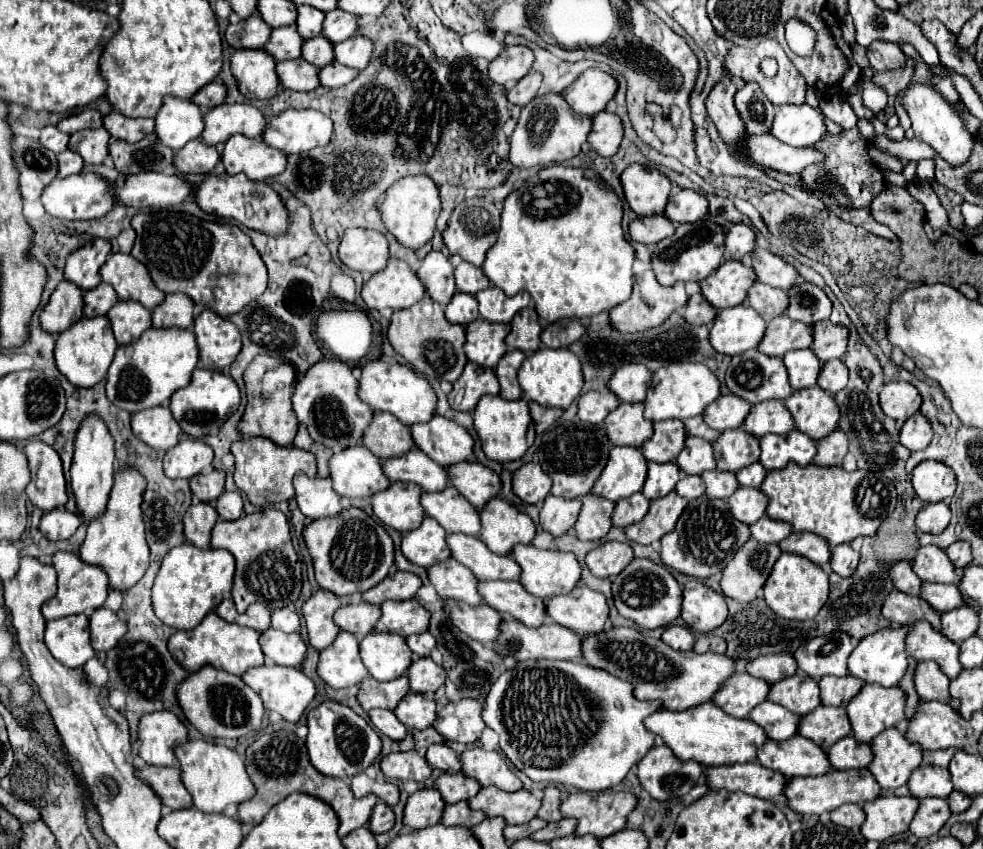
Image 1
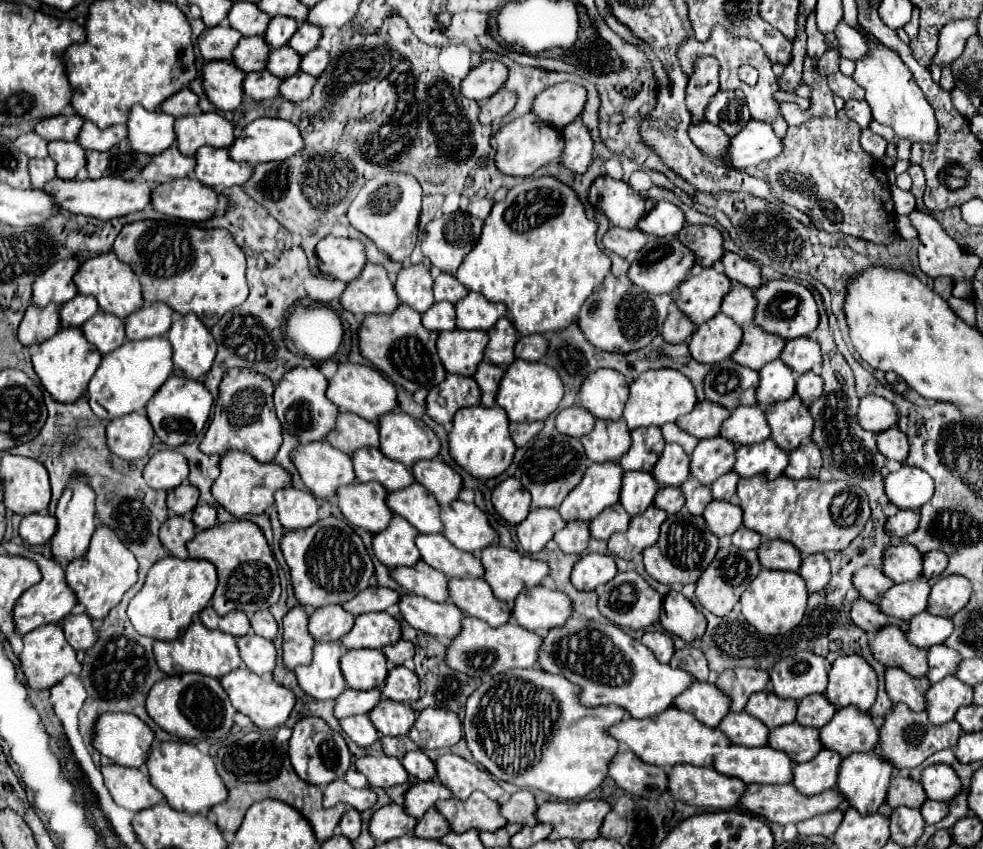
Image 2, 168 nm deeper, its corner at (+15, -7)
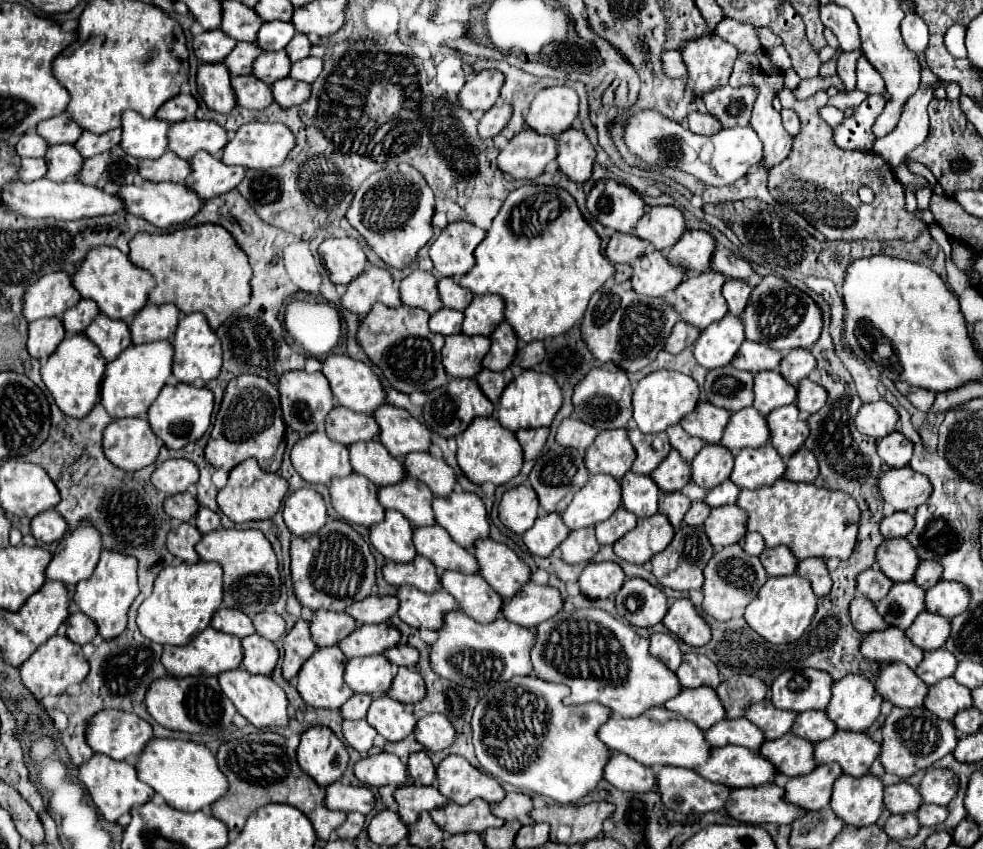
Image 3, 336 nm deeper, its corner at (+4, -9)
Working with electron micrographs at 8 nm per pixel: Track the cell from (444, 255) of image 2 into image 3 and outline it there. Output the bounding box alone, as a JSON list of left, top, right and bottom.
[429,223,485,277]

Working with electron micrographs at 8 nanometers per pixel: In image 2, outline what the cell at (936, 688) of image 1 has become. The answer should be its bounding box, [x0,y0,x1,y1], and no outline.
[886,667,930,711]

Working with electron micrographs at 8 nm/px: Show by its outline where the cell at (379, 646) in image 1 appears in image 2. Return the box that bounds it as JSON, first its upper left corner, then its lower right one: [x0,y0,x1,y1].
[340,649,388,689]

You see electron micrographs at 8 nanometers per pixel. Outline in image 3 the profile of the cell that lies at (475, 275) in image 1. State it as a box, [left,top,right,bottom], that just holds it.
[437,277,473,311]

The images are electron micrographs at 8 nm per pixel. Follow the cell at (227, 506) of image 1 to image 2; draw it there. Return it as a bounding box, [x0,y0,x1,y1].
[192,503,218,529]

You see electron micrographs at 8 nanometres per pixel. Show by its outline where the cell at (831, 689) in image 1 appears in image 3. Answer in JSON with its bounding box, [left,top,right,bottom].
[791,711,837,743]

